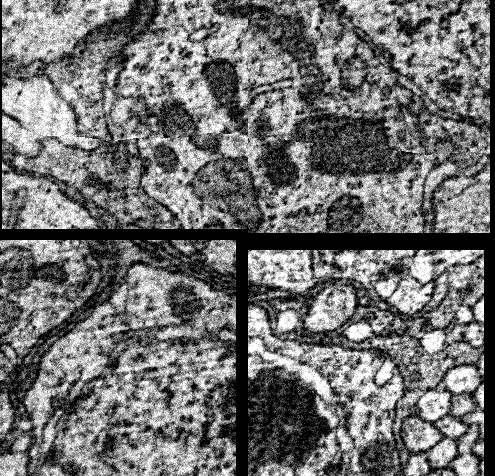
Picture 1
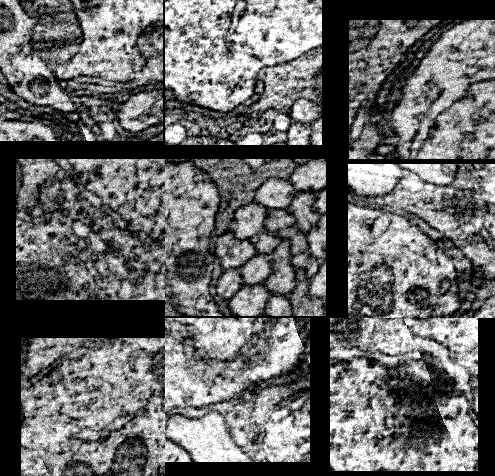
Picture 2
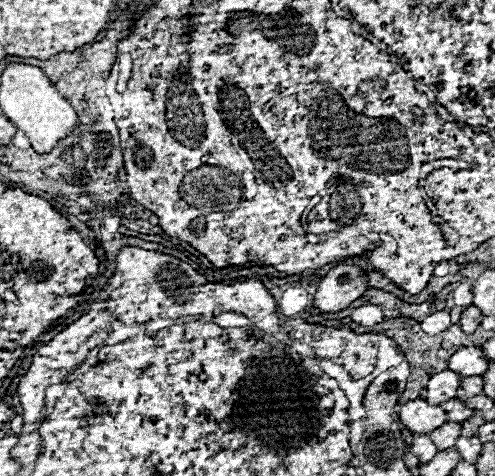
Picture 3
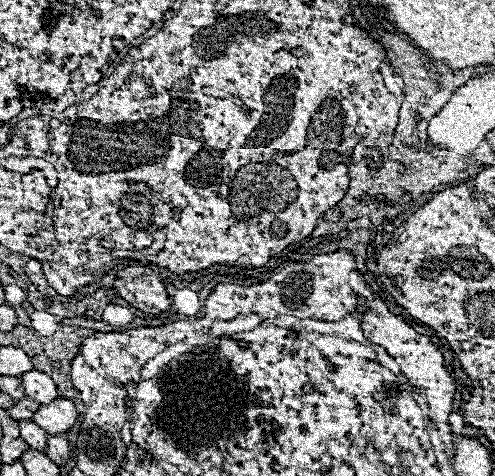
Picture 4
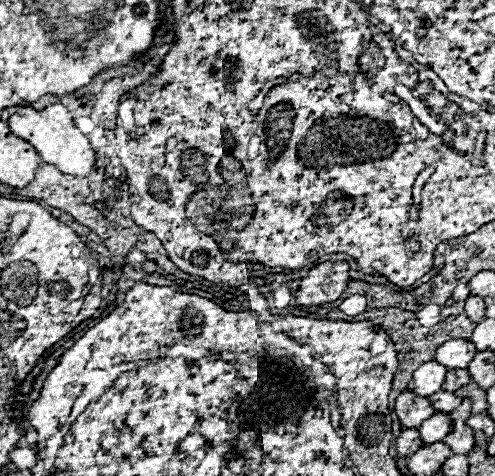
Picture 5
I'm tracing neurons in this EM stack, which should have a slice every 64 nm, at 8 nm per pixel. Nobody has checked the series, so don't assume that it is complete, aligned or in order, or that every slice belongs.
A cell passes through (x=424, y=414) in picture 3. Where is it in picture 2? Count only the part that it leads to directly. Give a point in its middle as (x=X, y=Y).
(x=232, y=253)

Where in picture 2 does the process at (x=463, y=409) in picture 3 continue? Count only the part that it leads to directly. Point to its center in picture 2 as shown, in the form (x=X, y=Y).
(x=266, y=242)

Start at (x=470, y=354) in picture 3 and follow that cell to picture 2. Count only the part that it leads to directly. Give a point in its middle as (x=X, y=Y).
(x=276, y=194)

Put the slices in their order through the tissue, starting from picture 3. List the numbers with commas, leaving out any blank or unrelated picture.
3, 4, 1, 5, 2

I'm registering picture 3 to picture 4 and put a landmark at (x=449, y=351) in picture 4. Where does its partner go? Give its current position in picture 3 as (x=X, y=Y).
(x=27, y=354)

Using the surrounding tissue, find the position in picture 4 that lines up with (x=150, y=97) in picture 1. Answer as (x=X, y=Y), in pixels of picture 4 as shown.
(x=351, y=110)

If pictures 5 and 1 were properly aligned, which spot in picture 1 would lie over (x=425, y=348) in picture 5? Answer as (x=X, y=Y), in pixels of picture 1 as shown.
(x=427, y=376)

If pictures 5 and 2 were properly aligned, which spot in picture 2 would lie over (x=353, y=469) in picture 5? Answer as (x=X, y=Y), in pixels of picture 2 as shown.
(x=178, y=307)

